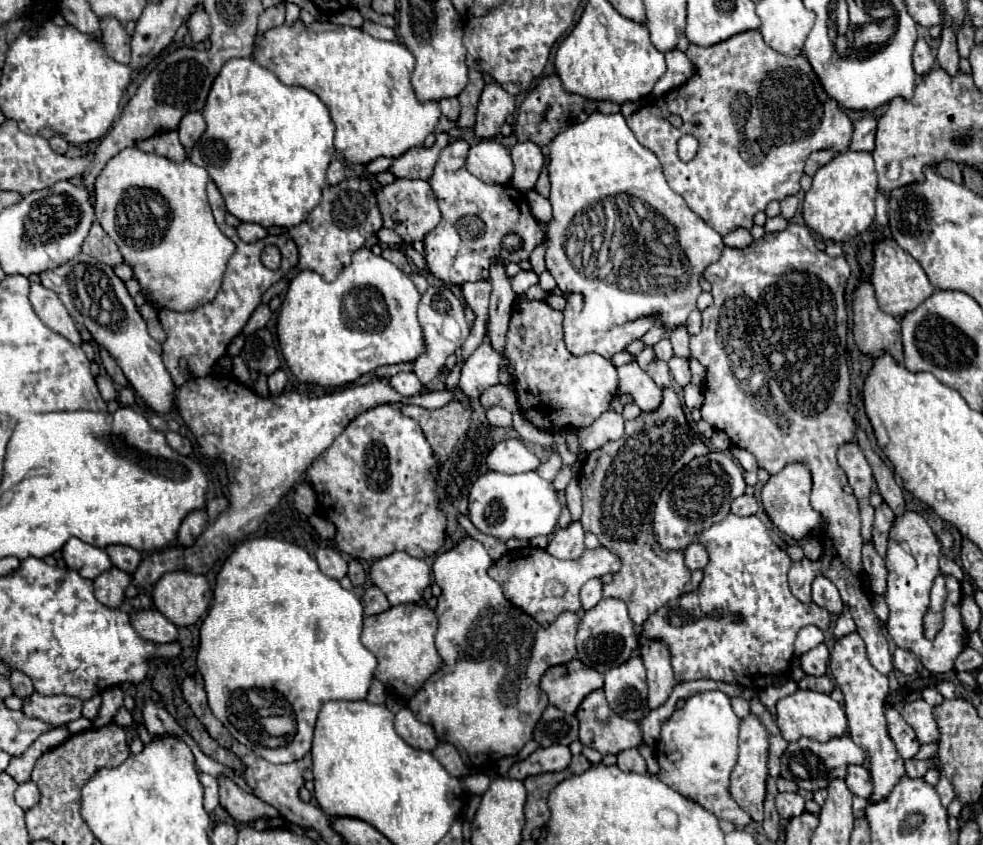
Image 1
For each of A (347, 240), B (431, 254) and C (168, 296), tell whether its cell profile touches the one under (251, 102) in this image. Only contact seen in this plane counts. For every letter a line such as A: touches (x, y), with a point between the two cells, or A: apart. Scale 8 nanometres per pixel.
A: touches (310, 211)
B: apart
C: touches (200, 166)

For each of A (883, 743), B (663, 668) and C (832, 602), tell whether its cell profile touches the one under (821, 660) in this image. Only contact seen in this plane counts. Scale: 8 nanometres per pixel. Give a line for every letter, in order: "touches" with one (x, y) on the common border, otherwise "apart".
A: touches (828, 663)
B: apart
C: apart

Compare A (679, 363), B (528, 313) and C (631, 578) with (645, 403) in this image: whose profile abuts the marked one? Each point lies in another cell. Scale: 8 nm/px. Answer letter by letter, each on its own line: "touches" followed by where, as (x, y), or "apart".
A: apart
B: touches (617, 381)
C: touches (657, 406)

